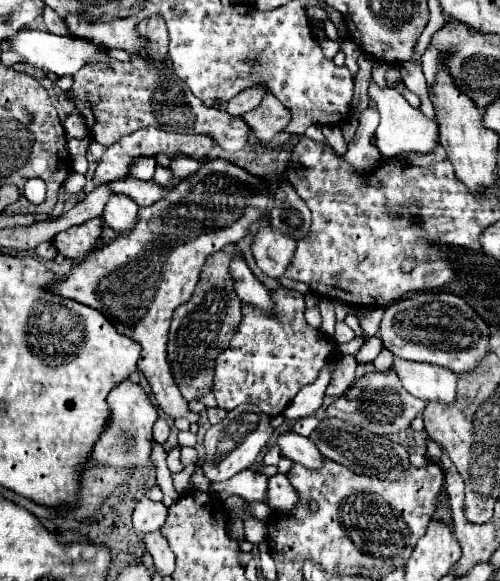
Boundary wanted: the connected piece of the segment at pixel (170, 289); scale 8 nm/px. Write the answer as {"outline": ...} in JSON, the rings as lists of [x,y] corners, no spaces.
{"outline":[[[226,159],[204,161],[194,175],[172,183],[158,203],[140,207],[138,227],[134,227],[130,235],[116,235],[102,243],[90,259],[84,259],[78,267],[72,267],[66,277],[48,287],[48,291],[60,297],[102,311],[122,335],[142,345],[138,371],[144,373],[158,399],[158,407],[168,419],[184,417],[190,423],[198,421],[198,413],[188,409],[188,401],[180,395],[166,361],[172,313],[194,293],[206,257],[212,251],[238,243],[246,227],[262,221],[270,203],[272,197],[260,179]]]}

